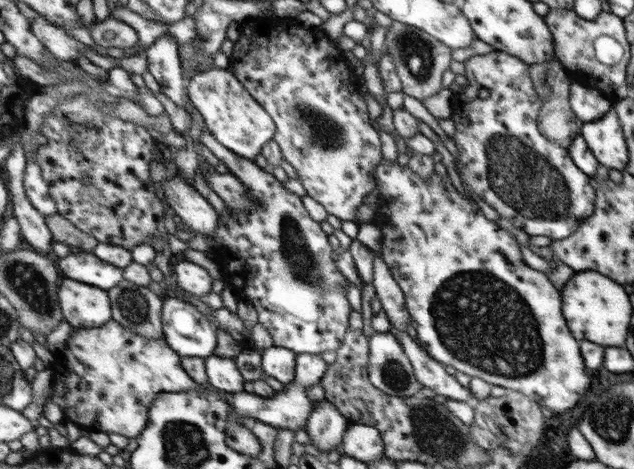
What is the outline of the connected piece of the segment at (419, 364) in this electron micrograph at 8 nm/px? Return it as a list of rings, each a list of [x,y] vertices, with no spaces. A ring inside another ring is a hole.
[[[393,326],[387,331],[392,333],[401,346],[409,361],[411,362],[412,370],[415,378],[421,383],[424,388],[430,388],[434,394],[440,394],[446,399],[456,402],[466,402],[473,404],[471,392],[466,387],[461,387],[452,375],[448,375],[444,371],[444,366],[434,359],[430,358],[426,352],[420,347],[405,332],[396,330]]]

